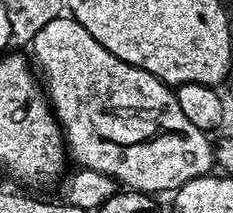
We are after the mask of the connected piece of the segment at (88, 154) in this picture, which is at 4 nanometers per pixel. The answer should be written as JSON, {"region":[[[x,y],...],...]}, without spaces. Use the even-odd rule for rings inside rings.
{"region":[[[61,16],[50,20],[50,24],[46,24],[46,28],[42,28],[37,34],[31,35],[32,54],[36,57],[36,62],[40,65],[40,70],[44,73],[44,82],[42,78],[42,86],[46,91],[46,97],[51,105],[52,112],[59,122],[61,131],[66,143],[66,150],[69,155],[72,154],[80,161],[79,165],[85,170],[97,170],[106,176],[115,178],[121,187],[129,190],[138,190],[142,194],[151,194],[160,196],[163,190],[175,192],[181,186],[185,186],[190,180],[205,177],[209,173],[208,169],[213,169],[213,143],[208,143],[209,135],[205,131],[194,128],[194,124],[190,124],[190,120],[186,120],[186,115],[182,113],[182,108],[176,99],[176,90],[166,85],[162,80],[155,78],[150,72],[146,72],[137,66],[126,64],[122,60],[118,60],[118,56],[114,56],[106,48],[102,48],[102,44],[98,44],[98,40],[94,40],[94,36],[90,36],[90,32],[86,32],[86,28],[82,24],[78,24],[75,18],[71,16]]]}

